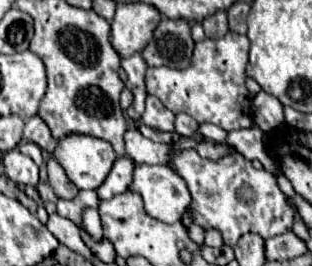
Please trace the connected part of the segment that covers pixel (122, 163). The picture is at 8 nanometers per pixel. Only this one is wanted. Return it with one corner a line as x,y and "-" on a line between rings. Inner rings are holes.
125,156
117,158
105,182
97,188
99,200
109,200
117,194
123,194
131,182
131,174
133,174
133,162
129,162
129,158

